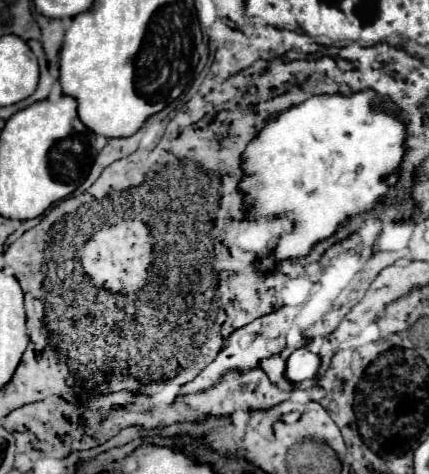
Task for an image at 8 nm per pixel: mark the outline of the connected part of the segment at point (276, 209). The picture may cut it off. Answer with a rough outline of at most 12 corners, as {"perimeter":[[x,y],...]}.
{"perimeter":[[371,90],[309,98],[245,152],[247,218],[299,258],[397,182],[405,124]]}

